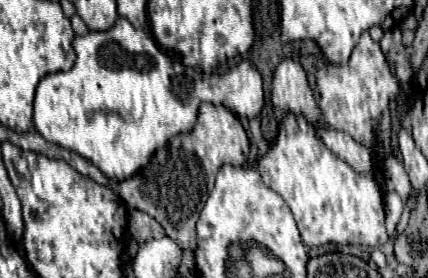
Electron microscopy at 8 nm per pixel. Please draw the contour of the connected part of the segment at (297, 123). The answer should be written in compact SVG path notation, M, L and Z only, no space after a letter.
M288 115L280 123L278 137L260 161L258 171L264 185L274 189L290 207L304 245L322 247L328 243L348 243L380 247L386 243L386 211L380 177L362 175L336 157L304 117Z

